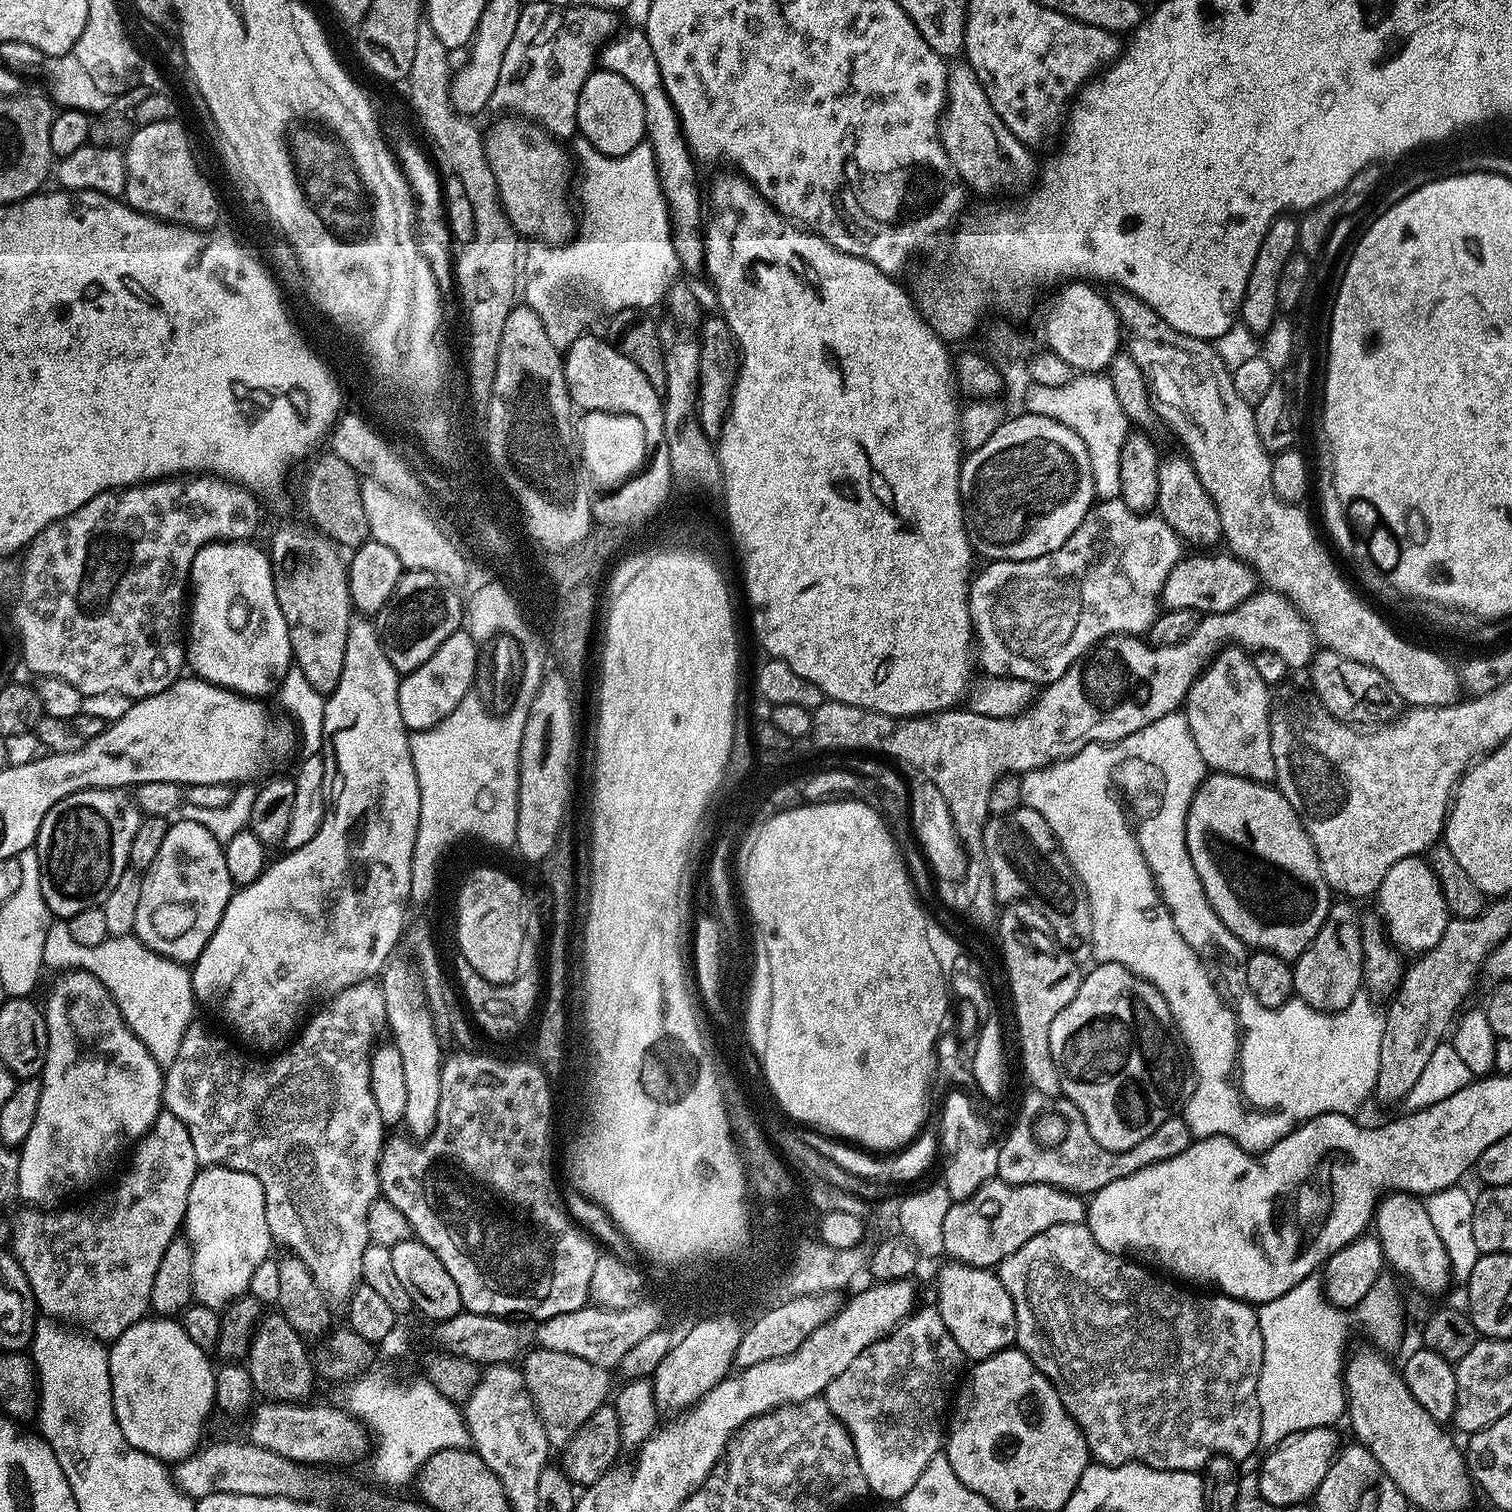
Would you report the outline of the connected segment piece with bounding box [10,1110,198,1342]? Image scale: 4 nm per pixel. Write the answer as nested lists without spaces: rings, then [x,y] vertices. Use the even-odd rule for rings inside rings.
[[[170,1111],[156,1113],[156,1120],[139,1137],[136,1146],[124,1177],[109,1192],[94,1197],[89,1204],[60,1208],[57,1212],[43,1212],[36,1208],[40,1206],[24,1206],[28,1208],[10,1220],[10,1251],[26,1274],[37,1309],[43,1315],[45,1312],[49,1321],[72,1323],[105,1342],[117,1340],[127,1328],[149,1315],[154,1274],[158,1274],[167,1247],[183,1229],[190,1186],[198,1171],[194,1142],[190,1142],[186,1126]]]

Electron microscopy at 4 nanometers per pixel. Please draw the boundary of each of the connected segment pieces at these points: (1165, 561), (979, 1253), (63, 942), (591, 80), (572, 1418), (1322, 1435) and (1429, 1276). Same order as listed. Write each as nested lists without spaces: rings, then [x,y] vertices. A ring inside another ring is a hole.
[[[1119,498],[1114,500],[1100,500],[1086,514],[1084,521],[1062,542],[1058,550],[1050,554],[1042,554],[1042,558],[1030,558],[1029,560],[998,560],[985,563],[984,569],[980,573],[971,577],[968,586],[968,614],[972,619],[972,631],[974,633],[974,648],[980,651],[980,664],[984,667],[983,671],[990,676],[1009,676],[1014,679],[1031,681],[1036,686],[1047,686],[1054,680],[1064,676],[1069,666],[1079,660],[1081,656],[1087,653],[1089,648],[1094,647],[1099,640],[1105,636],[1115,634],[1144,634],[1151,628],[1154,619],[1152,604],[1144,597],[1145,590],[1151,588],[1152,575],[1156,568],[1161,568],[1161,573],[1167,574],[1170,569],[1176,565],[1176,561],[1181,559],[1182,542],[1180,538],[1167,527],[1163,520],[1153,518],[1153,520],[1144,520],[1148,518],[1137,518],[1125,506]]]
[[[995,1178],[988,1180],[969,1200],[951,1203],[943,1219],[943,1255],[949,1261],[974,1268],[995,1269],[1003,1260],[1010,1258],[1014,1250],[1022,1250],[1030,1238],[1050,1230],[1059,1224],[1082,1224],[1086,1220],[1086,1204],[1079,1195],[1063,1192],[1051,1184],[1007,1184]]]
[[[56,918],[48,925],[45,938],[44,960],[48,964],[57,964],[64,968],[81,968],[85,977],[96,980],[108,991],[108,997],[116,1003],[122,1018],[128,1023],[128,1029],[142,1042],[157,1064],[167,1066],[174,1062],[178,1054],[178,1046],[189,1023],[188,1015],[192,1012],[194,997],[192,995],[192,973],[183,965],[160,956],[150,949],[133,934],[131,936],[109,936],[107,940],[98,942],[98,946],[78,946],[74,938],[70,938],[67,919]]]
[[[593,70],[578,94],[576,126],[579,135],[584,135],[587,143],[603,156],[625,156],[634,146],[645,143],[646,110],[638,90],[634,90],[622,74]]]
[[[533,1347],[532,1353],[525,1358],[522,1363],[524,1373],[524,1385],[532,1395],[532,1405],[536,1407],[536,1412],[544,1424],[545,1430],[548,1431],[549,1437],[553,1441],[563,1441],[580,1428],[590,1414],[594,1414],[598,1409],[605,1407],[604,1398],[608,1394],[608,1376],[605,1369],[600,1368],[597,1364],[591,1364],[586,1358],[580,1358],[574,1354],[562,1354],[558,1350],[546,1350],[545,1348]]]
[[[1317,1426],[1281,1437],[1277,1441],[1278,1446],[1262,1464],[1260,1478],[1256,1482],[1260,1496],[1272,1505],[1301,1503],[1315,1497],[1316,1491],[1322,1486],[1341,1447],[1340,1440],[1332,1428],[1334,1427]]]
[[[1411,1194],[1389,1195],[1375,1217],[1374,1232],[1384,1248],[1385,1259],[1418,1291],[1440,1296],[1451,1286],[1452,1272],[1454,1273],[1452,1255],[1444,1245],[1438,1230],[1434,1230],[1430,1214],[1426,1214],[1423,1203],[1417,1197]]]

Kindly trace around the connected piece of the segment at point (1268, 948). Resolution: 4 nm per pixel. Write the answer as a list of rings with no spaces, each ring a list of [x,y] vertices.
[[[1211,775],[1205,779],[1202,789],[1192,801],[1191,810],[1188,811],[1187,838],[1188,853],[1191,855],[1194,866],[1198,870],[1198,876],[1204,884],[1210,906],[1218,914],[1218,918],[1222,918],[1222,922],[1245,946],[1257,952],[1269,952],[1289,962],[1297,960],[1311,946],[1314,938],[1322,930],[1324,923],[1328,921],[1334,903],[1334,893],[1322,874],[1322,866],[1318,854],[1314,850],[1314,842],[1310,838],[1310,834],[1304,829],[1304,824],[1300,820],[1299,814],[1296,813],[1296,807],[1280,793],[1279,788],[1255,784],[1252,780],[1238,778],[1237,776]]]

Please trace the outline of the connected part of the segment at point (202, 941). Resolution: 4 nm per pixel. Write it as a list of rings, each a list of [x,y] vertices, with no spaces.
[[[180,818],[169,823],[166,838],[162,838],[158,854],[154,854],[154,862],[143,873],[138,908],[156,908],[156,916],[168,916],[168,944],[180,944],[180,956],[193,956],[197,960],[222,922],[222,914],[232,900],[233,891],[230,870],[226,868],[224,844],[206,826]]]

